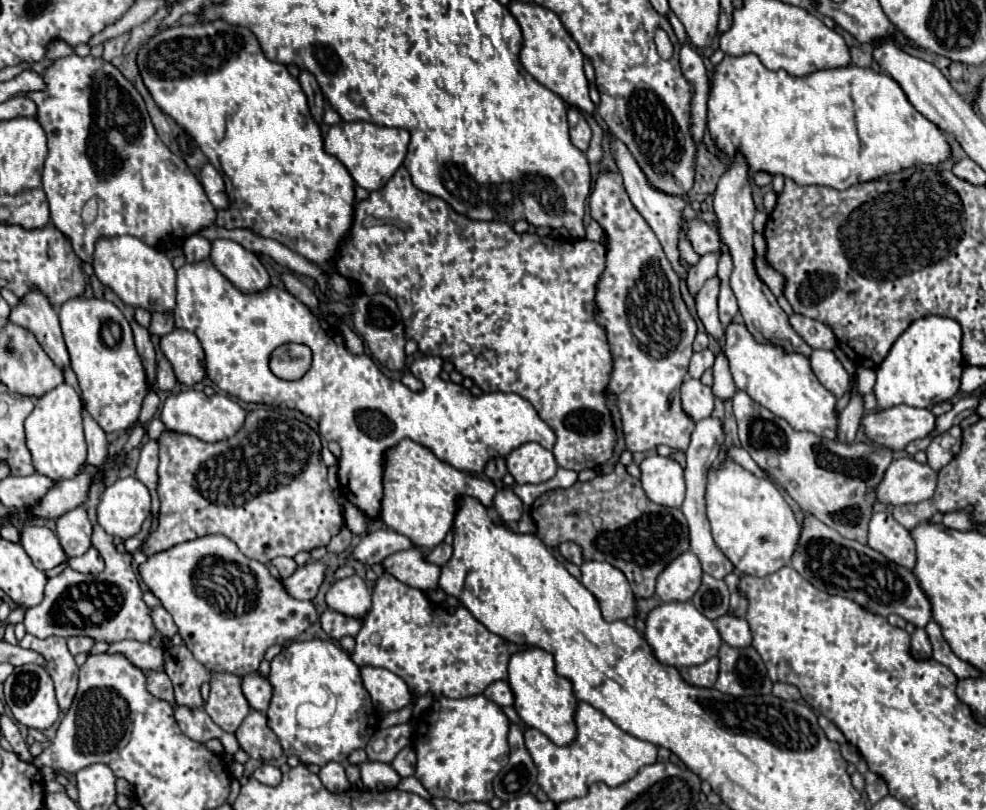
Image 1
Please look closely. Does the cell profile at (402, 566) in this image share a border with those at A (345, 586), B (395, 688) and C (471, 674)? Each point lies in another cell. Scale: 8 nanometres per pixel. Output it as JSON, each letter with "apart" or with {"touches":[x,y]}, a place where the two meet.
{"A":"apart","B":"apart","C":{"touches":[402,582]}}

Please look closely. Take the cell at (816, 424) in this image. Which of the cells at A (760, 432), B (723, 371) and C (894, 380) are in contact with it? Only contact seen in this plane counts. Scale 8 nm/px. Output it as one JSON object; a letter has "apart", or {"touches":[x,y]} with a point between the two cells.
{"A":{"touches":[782,417]},"B":{"touches":[730,370]},"C":"apart"}

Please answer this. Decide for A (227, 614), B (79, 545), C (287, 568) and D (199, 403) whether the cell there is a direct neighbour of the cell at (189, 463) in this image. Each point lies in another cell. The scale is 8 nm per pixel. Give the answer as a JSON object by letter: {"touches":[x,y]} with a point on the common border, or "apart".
{"A":{"touches":[213,534]},"B":"apart","C":{"touches":[279,556]},"D":{"touches":[205,440]}}

